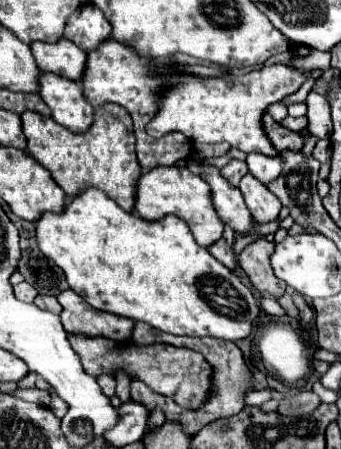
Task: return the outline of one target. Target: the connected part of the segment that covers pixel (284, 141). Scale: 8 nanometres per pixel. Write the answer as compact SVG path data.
M269 113L263 117L263 123L265 123L265 133L267 133L267 137L271 139L271 143L275 145L277 151L287 151L287 149L301 151L303 149L305 139L299 133L293 133L289 129L281 127Z

